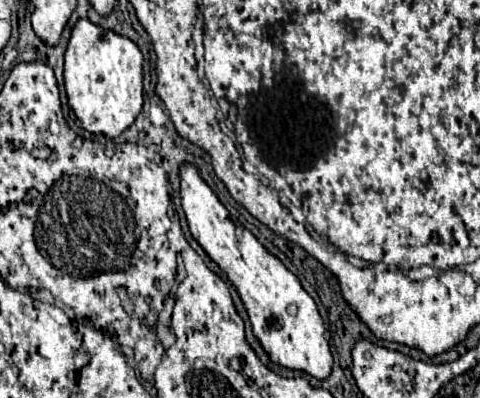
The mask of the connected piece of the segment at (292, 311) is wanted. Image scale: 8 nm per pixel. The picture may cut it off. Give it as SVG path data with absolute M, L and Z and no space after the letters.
M180 165L180 189L182 209L192 237L236 287L252 321L252 331L270 359L280 367L306 371L316 379L326 379L332 371L330 333L324 327L316 301L304 291L296 275L292 275L280 259L276 259L248 229L230 219L228 209L200 177L196 165Z

